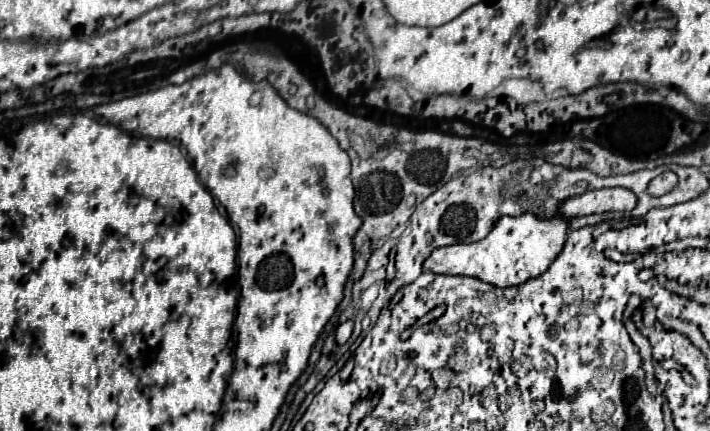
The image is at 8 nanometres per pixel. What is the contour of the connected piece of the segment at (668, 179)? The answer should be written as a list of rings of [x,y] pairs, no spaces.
[[[663,172],[663,174],[659,174],[657,178],[651,180],[647,192],[649,192],[651,196],[663,196],[663,194],[671,192],[675,186],[677,186],[677,176],[675,176],[675,172]]]

